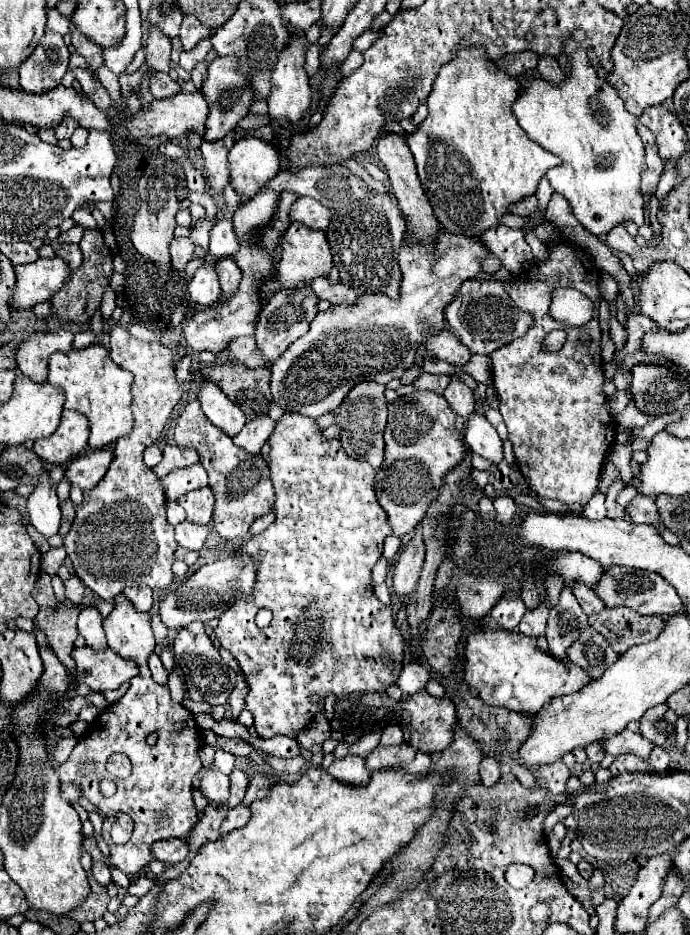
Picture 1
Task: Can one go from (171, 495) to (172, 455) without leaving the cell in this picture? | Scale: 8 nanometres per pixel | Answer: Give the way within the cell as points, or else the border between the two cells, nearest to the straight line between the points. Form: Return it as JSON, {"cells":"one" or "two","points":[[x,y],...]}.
{"cells":"two","points":[[160,479],[163,479],[165,476],[167,476],[167,474],[170,474],[173,470],[194,466],[195,464],[199,463]]}

